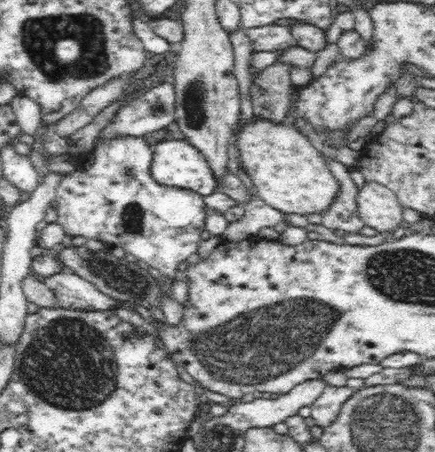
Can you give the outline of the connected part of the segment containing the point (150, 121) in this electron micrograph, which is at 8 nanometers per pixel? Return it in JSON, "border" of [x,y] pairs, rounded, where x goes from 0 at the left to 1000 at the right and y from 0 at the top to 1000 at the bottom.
{"border":[[[372,181],[276,237],[223,305],[253,310],[262,301],[331,301],[377,285],[400,270],[400,241],[398,186]]]}

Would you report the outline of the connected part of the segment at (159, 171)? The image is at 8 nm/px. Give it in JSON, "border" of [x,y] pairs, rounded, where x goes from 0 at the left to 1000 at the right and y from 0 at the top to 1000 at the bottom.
{"border":[[[382,310],[361,316],[354,327],[354,350],[347,363],[347,385],[354,400],[375,412],[418,416],[460,429],[464,436],[499,425],[501,400],[487,383],[478,356],[455,330],[421,310]]]}

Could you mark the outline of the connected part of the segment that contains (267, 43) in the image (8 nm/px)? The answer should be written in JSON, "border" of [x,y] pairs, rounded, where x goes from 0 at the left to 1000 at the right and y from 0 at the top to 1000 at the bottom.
{"border":[[[616,55],[589,62],[559,62],[586,115],[630,115],[653,111],[678,97],[664,60],[648,55]]]}

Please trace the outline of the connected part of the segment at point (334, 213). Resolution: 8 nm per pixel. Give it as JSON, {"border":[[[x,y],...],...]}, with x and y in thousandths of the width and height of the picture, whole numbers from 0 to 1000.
{"border":[[[749,347],[749,354],[761,385],[782,407],[782,423],[759,462],[738,476],[740,498],[766,511],[789,509],[802,518],[823,518],[841,500],[821,469],[818,438],[825,418],[809,400],[800,369],[772,352]]]}

